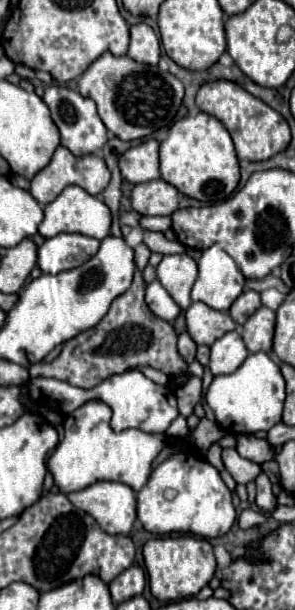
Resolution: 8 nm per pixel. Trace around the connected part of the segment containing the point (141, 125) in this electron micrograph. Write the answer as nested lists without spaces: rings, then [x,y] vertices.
[[[105,52],[103,56],[99,56],[85,70],[85,74],[79,78],[79,92],[83,96],[95,100],[97,110],[99,110],[99,118],[103,120],[103,124],[107,126],[107,130],[113,132],[117,138],[123,138],[127,142],[145,138],[145,136],[153,134],[155,130],[159,130],[163,126],[171,126],[173,120],[175,120],[177,110],[183,104],[183,84],[173,74],[161,72],[157,66],[139,64],[139,62],[135,62],[129,56],[115,56],[111,52]]]

